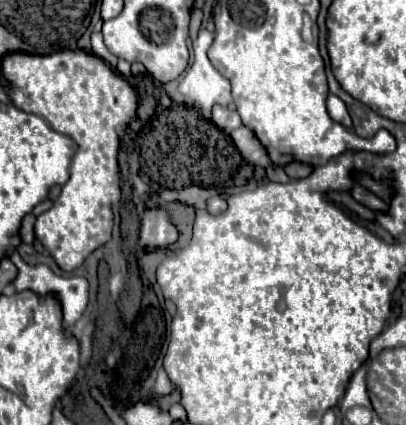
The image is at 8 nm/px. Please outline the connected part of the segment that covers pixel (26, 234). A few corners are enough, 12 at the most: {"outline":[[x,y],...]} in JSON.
{"outline":[[27,214],[21,222],[19,236],[23,242],[33,240],[35,216]]}

